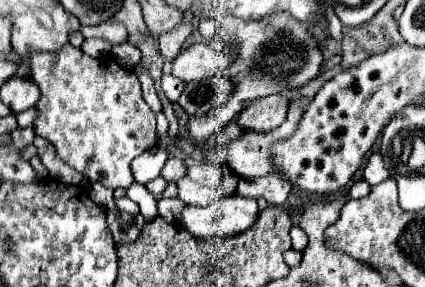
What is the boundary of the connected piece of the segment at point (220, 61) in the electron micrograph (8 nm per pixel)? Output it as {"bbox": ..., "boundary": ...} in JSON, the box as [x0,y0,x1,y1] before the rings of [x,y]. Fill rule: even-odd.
{"bbox":[171,44,231,82],"boundary":[[[191,44],[179,52],[173,60],[171,74],[183,82],[205,80],[215,74],[221,74],[231,64],[231,58],[207,44]]]}

